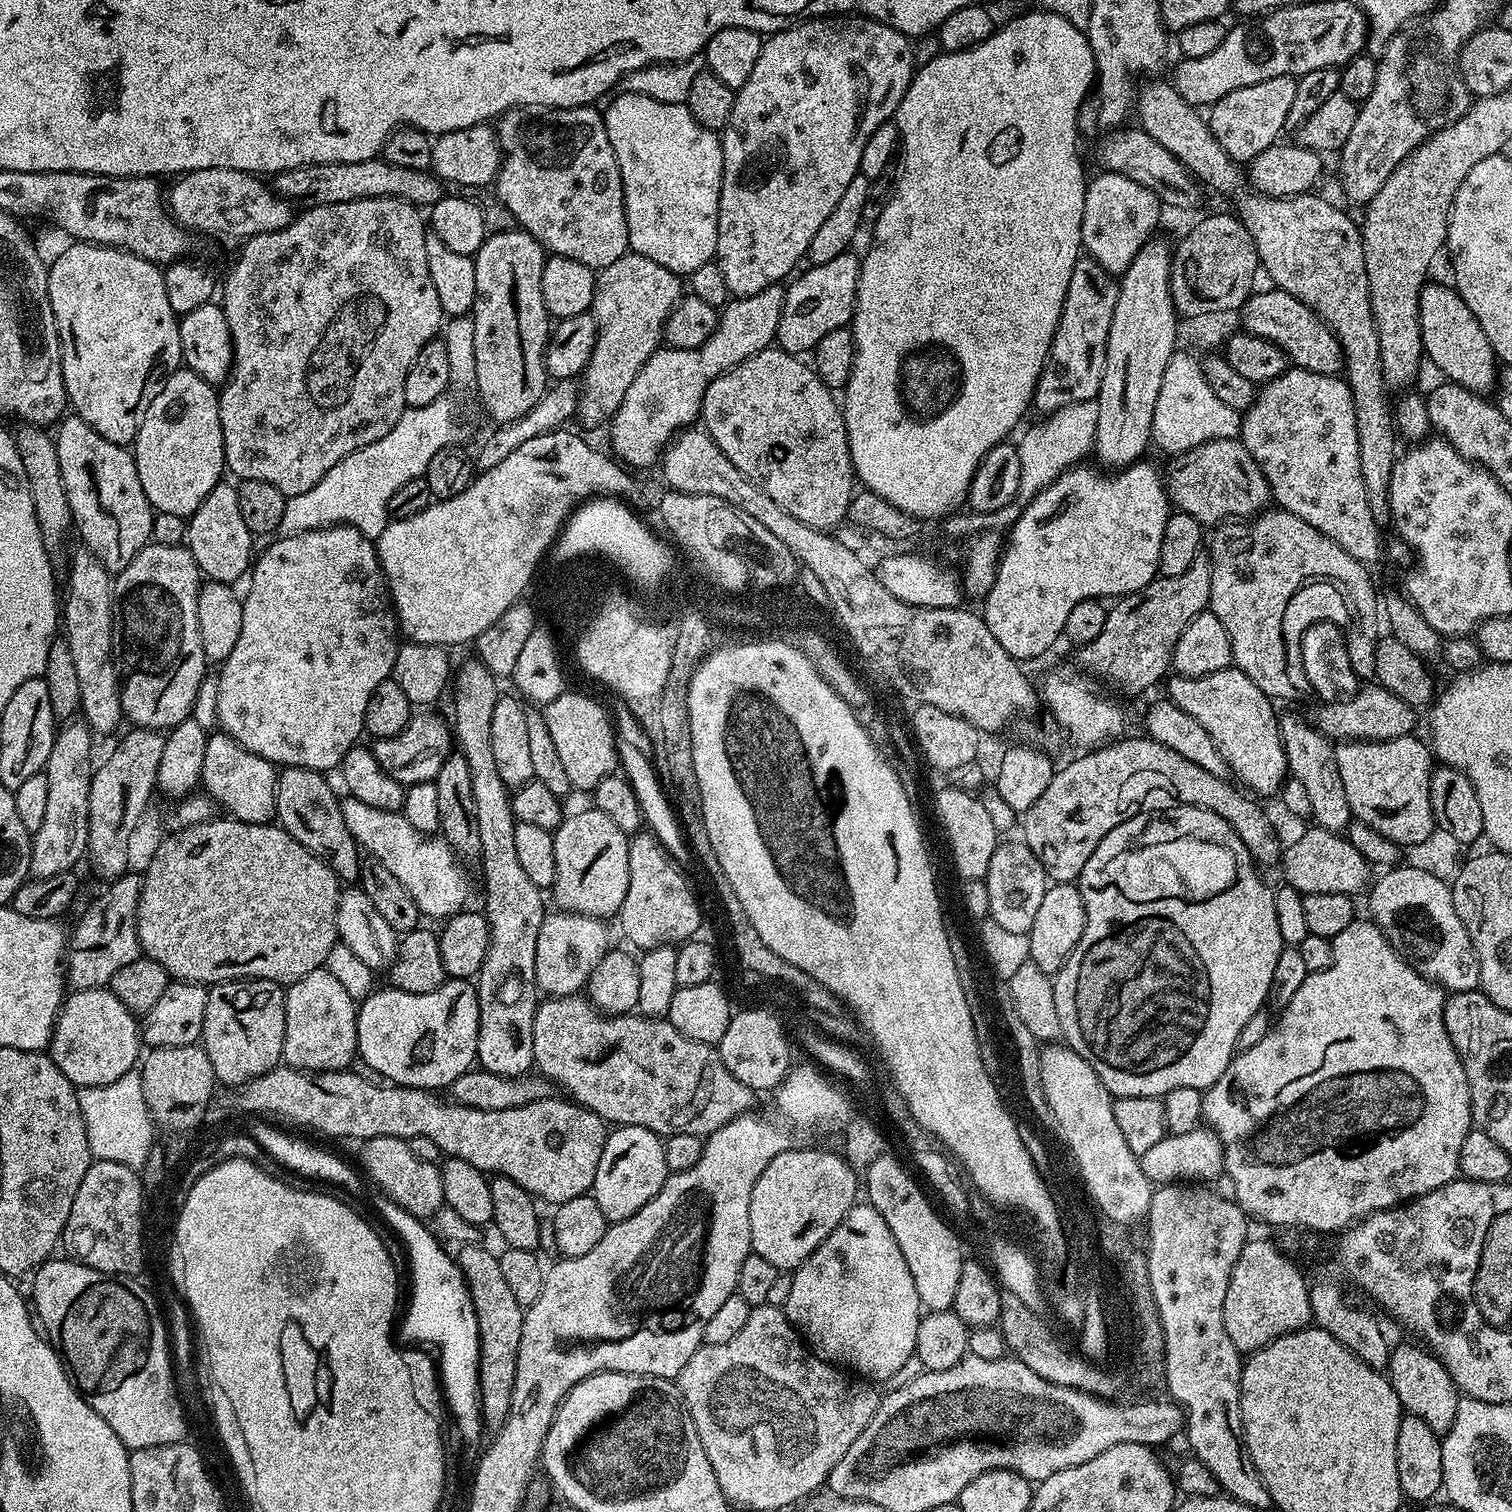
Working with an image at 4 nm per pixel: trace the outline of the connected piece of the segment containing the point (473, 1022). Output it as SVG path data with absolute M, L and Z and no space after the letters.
M445 979L438 990L430 994L410 994L391 986L373 990L359 1001L356 1010L356 1047L359 1059L365 1060L377 1077L401 1088L447 1089L461 1074L477 1063L478 998L475 983Z

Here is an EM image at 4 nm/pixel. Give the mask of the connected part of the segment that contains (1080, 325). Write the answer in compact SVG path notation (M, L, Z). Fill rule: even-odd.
M1091 258L1076 261L1070 274L1070 286L1066 286L1066 302L1062 302L1062 314L1058 330L1054 330L1048 360L1036 383L1032 404L1040 414L1051 414L1074 402L1095 400L1100 392L1102 370L1106 366L1106 342L1110 334L1110 322L1114 322L1114 306L1118 306L1120 285L1098 262Z

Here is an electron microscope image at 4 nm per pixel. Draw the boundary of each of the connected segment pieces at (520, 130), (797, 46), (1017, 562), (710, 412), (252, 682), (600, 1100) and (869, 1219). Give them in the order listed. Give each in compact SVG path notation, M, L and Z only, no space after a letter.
M530 106L512 108L498 120L498 135L502 163L500 172L494 181L496 197L514 214L517 225L523 231L529 232L539 244L551 255L574 258L574 262L582 262L588 268L599 270L610 266L610 262L618 262L630 251L628 247L628 227L626 226L626 210L624 209L624 187L618 170L618 158L614 154L614 146L610 146L610 134L606 134L606 126L601 109L596 106L587 108L547 108L546 106Z
M859 14L817 16L811 20L801 20L798 24L791 24L781 32L773 32L764 40L762 50L758 54L758 62L754 62L754 71L751 72L750 78L746 78L741 88L735 89L734 110L730 110L728 124L720 136L722 186L718 202L718 242L714 263L722 270L728 291L733 297L758 294L758 290L766 290L771 284L787 281L797 271L796 263L807 257L810 242L814 242L814 234L818 234L822 222L830 218L830 210L838 206L838 198L846 194L846 186L850 186L852 179L859 173L866 138L870 138L870 134L874 134L878 126L889 123L895 117L913 75L913 41L898 30L894 30L889 24L883 24L881 20L873 20L871 16Z
M1144 463L1130 464L1127 468L1121 468L1111 474L1099 467L1096 467L1097 469L1084 468L1085 466L1070 468L1050 486L1046 486L1046 490L1042 490L1030 503L1019 509L1020 517L1013 522L1012 529L1008 532L1008 538L1006 534L1006 543L1003 545L999 564L996 567L996 580L982 600L984 603L982 615L986 626L990 626L990 634L994 634L994 638L998 638L1002 642L1002 650L1006 650L1006 654L1013 656L1017 662L1036 660L1039 656L1046 655L1055 646L1056 639L1064 636L1066 618L1070 614L1070 610L1074 610L1074 606L1078 606L1078 602L1100 600L1105 598L1104 596L1112 596L1111 598L1128 596L1131 592L1141 592L1149 582L1157 579L1162 554L1162 530L1166 530L1166 522L1170 515L1170 501L1161 469L1158 470L1154 465Z
M779 346L763 348L758 354L754 354L748 360L736 364L730 371L723 372L721 376L714 378L714 382L710 382L710 386L704 395L704 402L700 407L700 415L703 427L708 435L712 437L712 441L720 447L722 454L726 454L726 458L730 462L734 462L734 466L738 466L738 470L742 470L742 474L746 474L746 478L750 478L766 494L770 494L770 498L774 498L774 502L778 502L778 505L789 511L806 526L828 532L829 530L836 530L840 523L845 523L848 507L854 495L854 487L852 488L852 484L854 485L854 469L850 458L850 446L848 445L846 422L844 421L841 401L837 397L836 400L832 397L835 396L833 389L824 385L815 367L808 362L803 364L800 360L803 359L799 355L785 352Z
M333 524L330 528L315 528L293 536L281 535L279 539L273 539L273 544L261 556L259 553L255 557L250 569L248 593L242 596L242 631L238 634L238 643L234 645L230 658L219 665L216 723L225 734L246 746L246 750L266 758L271 764L284 768L309 768L328 774L331 768L332 771L339 769L349 750L357 747L359 740L356 739L365 735L364 719L370 694L374 694L381 682L391 677L398 647L396 609L392 607L392 593L388 591L388 580L380 565L376 545L357 528L351 528L349 524Z
M580 994L574 996L548 996L537 1003L536 1013L534 1014L534 1068L539 1075L552 1081L557 1089L565 1088L569 1092L565 1093L575 1103L581 1104L583 1108L588 1108L594 1114L598 1114L609 1125L633 1124L634 1126L642 1126L646 1130L657 1132L661 1138L667 1138L674 1134L694 1134L701 1138L707 1138L722 1126L729 1124L734 1118L753 1111L752 1099L754 1099L754 1093L752 1089L742 1082L738 1082L738 1078L734 1078L734 1074L730 1074L730 1070L726 1070L719 1051L713 1045L694 1042L694 1038L686 1038L686 1034L678 1034L678 1030L674 1030L674 1026L666 1018L641 1016L639 1014L609 1016L601 1012L599 1008L594 1007L591 1000Z
M857 1202L852 1209L838 1222L838 1226L802 1262L799 1268L791 1273L793 1282L790 1296L783 1306L784 1313L793 1328L800 1333L814 1355L822 1358L827 1364L835 1364L857 1377L868 1382L887 1382L916 1351L918 1326L922 1309L918 1290L914 1290L914 1277L910 1275L910 1266L886 1226L886 1218L874 1210L867 1202Z

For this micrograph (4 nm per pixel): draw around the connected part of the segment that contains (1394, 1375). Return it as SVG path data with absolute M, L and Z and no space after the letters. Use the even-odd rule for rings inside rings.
M1400 1344L1397 1348L1395 1345L1391 1349L1386 1375L1394 1386L1394 1394L1398 1394L1401 1409L1409 1416L1422 1418L1430 1430L1443 1434L1450 1430L1450 1426L1454 1426L1454 1414L1458 1414L1462 1393L1444 1363L1432 1355L1427 1347L1416 1344Z

